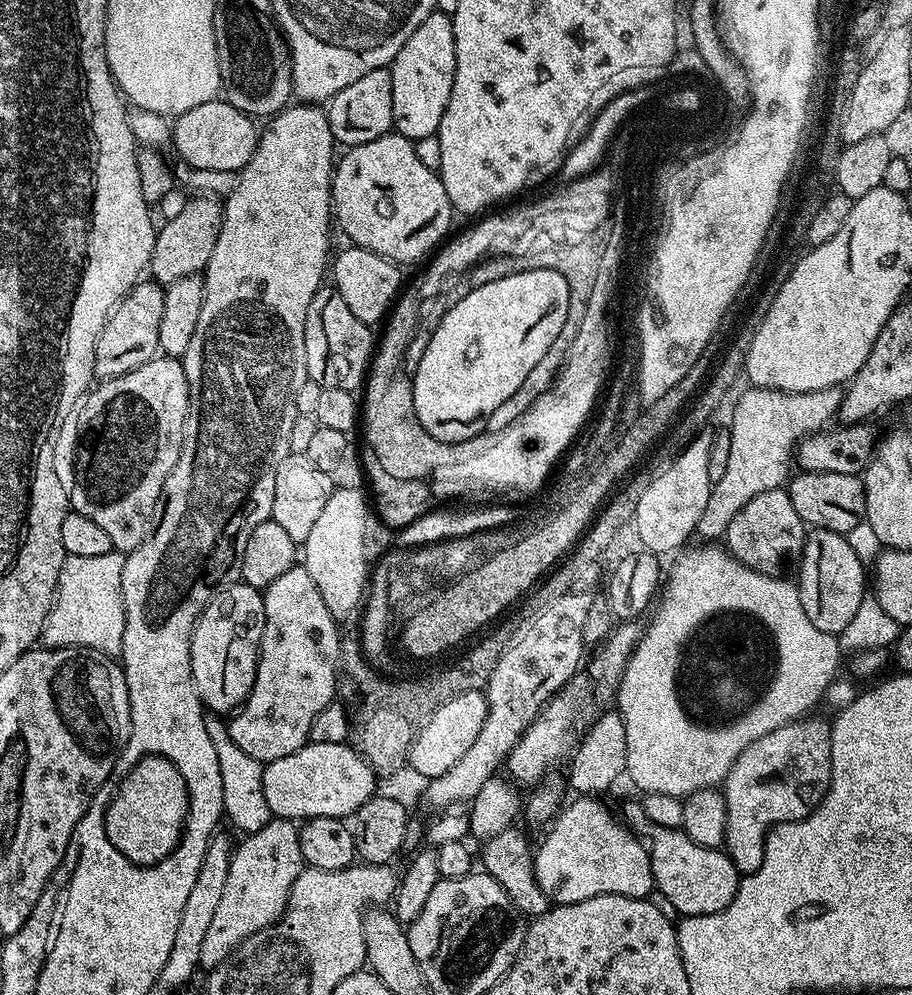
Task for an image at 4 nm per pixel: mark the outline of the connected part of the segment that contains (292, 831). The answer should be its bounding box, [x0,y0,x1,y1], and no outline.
[199,817,304,970]

